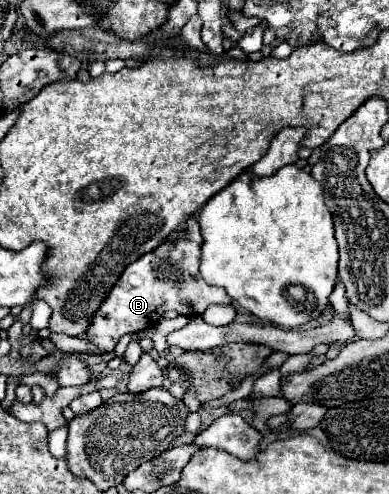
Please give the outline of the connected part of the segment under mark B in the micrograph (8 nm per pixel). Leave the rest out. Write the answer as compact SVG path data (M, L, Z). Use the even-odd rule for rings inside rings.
M192 215L176 241L162 243L158 249L146 253L138 261L130 263L126 271L122 271L120 279L116 281L102 307L90 321L90 329L86 331L88 339L100 351L114 351L118 339L124 333L134 333L152 327L168 309L174 309L186 317L196 317L202 315L210 305L230 305L232 299L222 287L212 287L202 279L198 271L200 249L200 227L196 217Z

